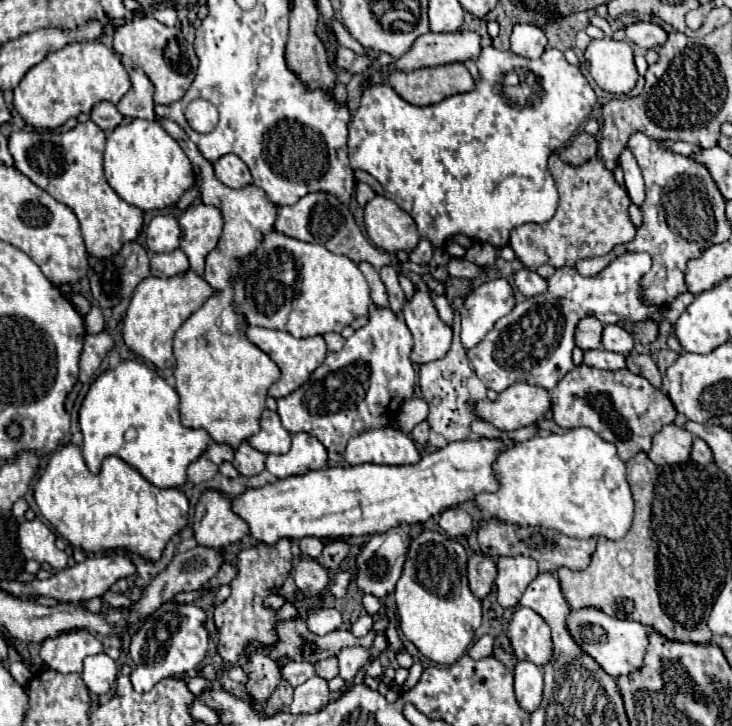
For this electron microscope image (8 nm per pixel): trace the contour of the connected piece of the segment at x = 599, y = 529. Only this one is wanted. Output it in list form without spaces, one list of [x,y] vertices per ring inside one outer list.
[[[574,427],[566,433],[550,433],[548,437],[516,443],[498,457],[494,471],[500,489],[496,493],[480,493],[476,503],[482,511],[488,511],[492,517],[504,519],[506,523],[540,525],[574,539],[608,537],[612,541],[620,541],[632,525],[634,501],[626,481],[626,463],[618,457],[616,445],[604,441],[590,427]]]

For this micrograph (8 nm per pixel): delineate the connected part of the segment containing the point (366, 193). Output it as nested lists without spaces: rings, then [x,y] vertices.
[[[358,183],[358,185],[356,185],[356,201],[358,201],[360,207],[364,207],[374,195],[376,195],[376,193],[374,193],[366,183]]]

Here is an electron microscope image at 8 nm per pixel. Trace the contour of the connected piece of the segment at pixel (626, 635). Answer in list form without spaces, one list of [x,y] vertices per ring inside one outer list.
[[[582,607],[582,609],[572,609],[568,613],[566,627],[576,645],[580,645],[582,651],[586,651],[608,675],[620,677],[640,669],[648,645],[648,629],[642,623],[610,617],[596,607]]]

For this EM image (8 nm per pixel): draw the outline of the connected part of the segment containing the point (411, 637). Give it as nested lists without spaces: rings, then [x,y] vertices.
[[[430,529],[414,537],[394,597],[400,631],[422,655],[434,663],[452,665],[468,651],[474,631],[482,621],[482,605],[468,587],[466,551],[458,541]]]

